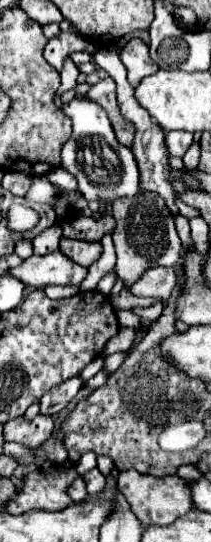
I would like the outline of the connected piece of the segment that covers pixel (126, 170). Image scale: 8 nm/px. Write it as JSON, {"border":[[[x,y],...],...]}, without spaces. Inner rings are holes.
{"border":[[[73,97],[61,105],[61,111],[73,121],[73,135],[61,151],[61,167],[79,181],[85,199],[99,205],[111,205],[117,197],[133,197],[139,193],[139,169],[129,147],[117,143],[105,111],[89,97]]]}

